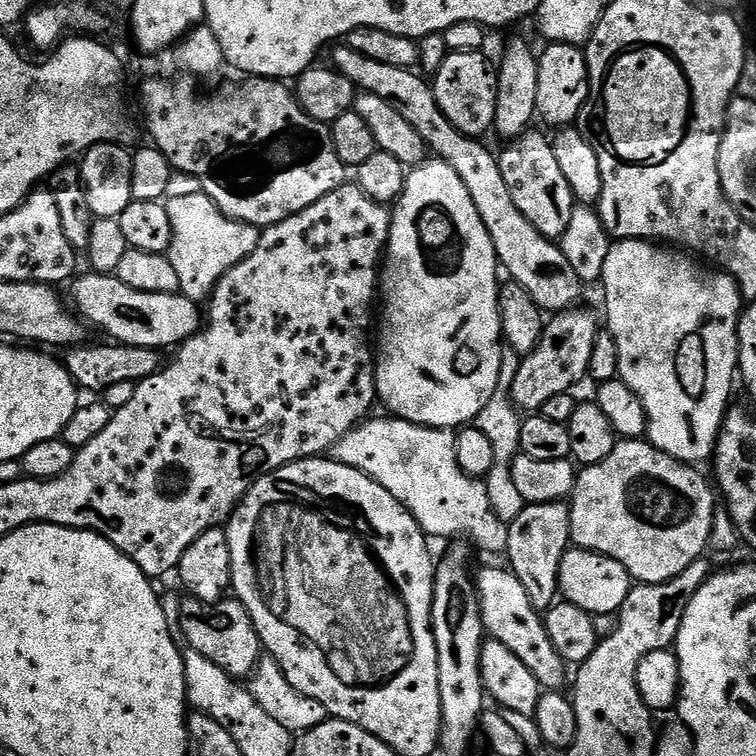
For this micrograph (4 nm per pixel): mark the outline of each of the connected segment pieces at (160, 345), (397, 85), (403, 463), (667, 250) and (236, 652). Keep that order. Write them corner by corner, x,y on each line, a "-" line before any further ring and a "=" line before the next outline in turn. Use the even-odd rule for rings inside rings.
115,274
87,275
77,275
71,281
71,307
85,325
93,324
94,327
101,328
108,335
105,337
111,338
117,344
172,350
196,335
202,327
201,305
180,292
150,294
126,286
126,282
119,280
=
347,46
333,47
331,67
341,76
356,85
360,92
369,92
382,102
394,106
414,130
418,130
418,138
422,138
425,149
435,159
446,162
458,178
470,190
470,198
482,217
482,226
490,234
490,242
494,242
497,261
509,272
511,279
521,284
534,298
534,302
545,314
564,312
567,308
579,305
582,283
573,267
566,262
566,257
559,243
548,240
530,222
526,222
526,214
514,206
514,198
510,198
510,190
502,178
502,170
497,153
491,152
484,145
483,139
462,134
452,125
450,118
442,114
438,102
432,93
432,85
423,75
415,76
412,68
386,66
383,62
374,62
374,58
366,58
358,54
358,50
=
369,418
357,424
331,448
331,459
374,478
374,482
390,490
390,494
398,498
400,505
420,523
420,529
429,537
460,535
456,537
467,538
484,552
503,553
508,546
508,525
503,524
498,514
492,512
490,494
486,494
484,480
468,476
459,468
456,453
457,437
446,428
427,428
421,424
411,424
409,420
387,419
=
618,240
611,245
606,257
602,285
604,284
604,308
608,311
607,331
612,333
614,342
618,346
618,373
634,394
642,402
648,415
648,430
646,439
658,450
670,454
670,458
682,461
683,464
693,466
703,465
703,460
711,461
716,451
716,440
720,437
720,427
724,425
724,414
730,407
728,399
732,396
732,383
738,380
738,365
740,363
740,318
742,315
742,297
740,286
736,279
723,270
713,270
703,263
697,262
691,255
680,250
673,250
668,246
661,246
651,240
=
191,598
181,599
180,636
188,639
187,647
198,650
198,654
210,658
214,666
226,670
226,674
233,678
251,677
262,655
258,630
246,606
235,598
225,598
217,604
204,604

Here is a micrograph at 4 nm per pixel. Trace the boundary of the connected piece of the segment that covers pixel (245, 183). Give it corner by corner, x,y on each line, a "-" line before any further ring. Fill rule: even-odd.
159,75
150,77
140,88
140,112
144,115
144,128
148,131
149,138
152,139
149,141
172,163
173,169
177,173
185,172
186,175
193,176
200,183
197,184
199,191
207,195
226,218
239,223
252,224
256,229
263,230
306,210
306,206
314,206
314,202
318,202
318,198
330,194
345,184
346,165
342,162
342,158
338,158
338,150
334,150
331,127
325,121
310,118
310,114
306,114
306,110
287,83
279,80
248,78
243,81
245,84
236,84
233,88
226,89
225,92
216,92
213,96
199,96
195,86
192,85
195,83
191,79

